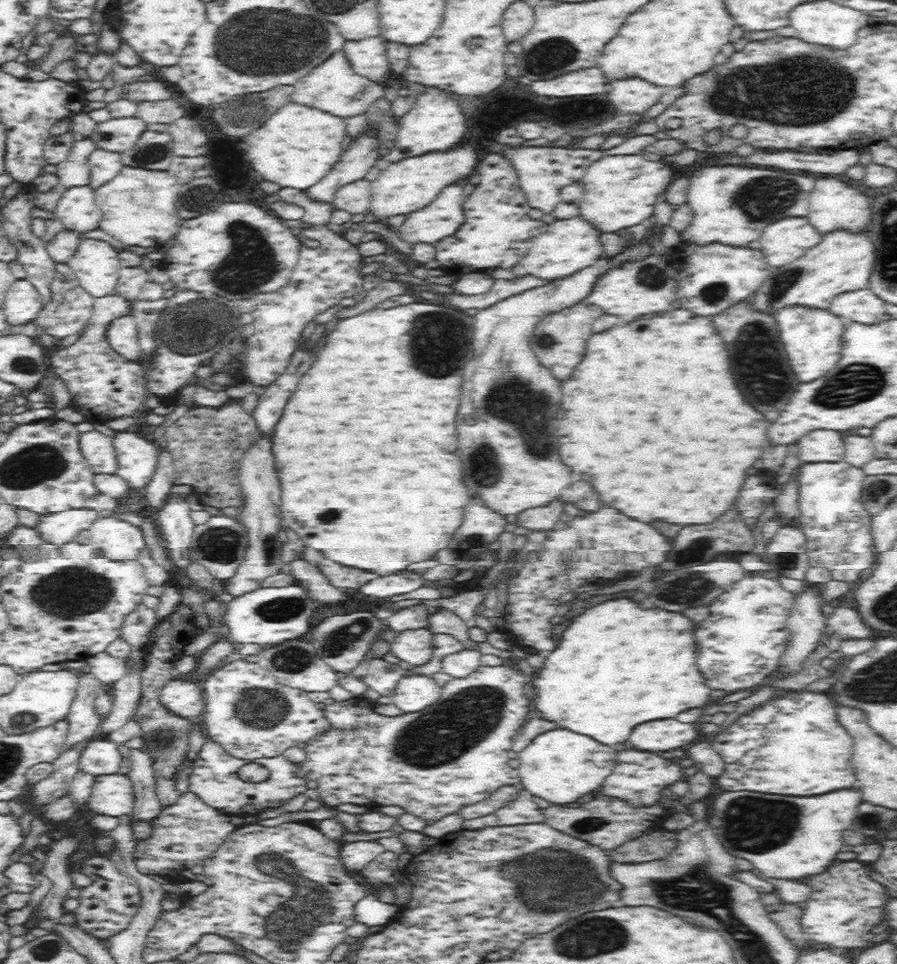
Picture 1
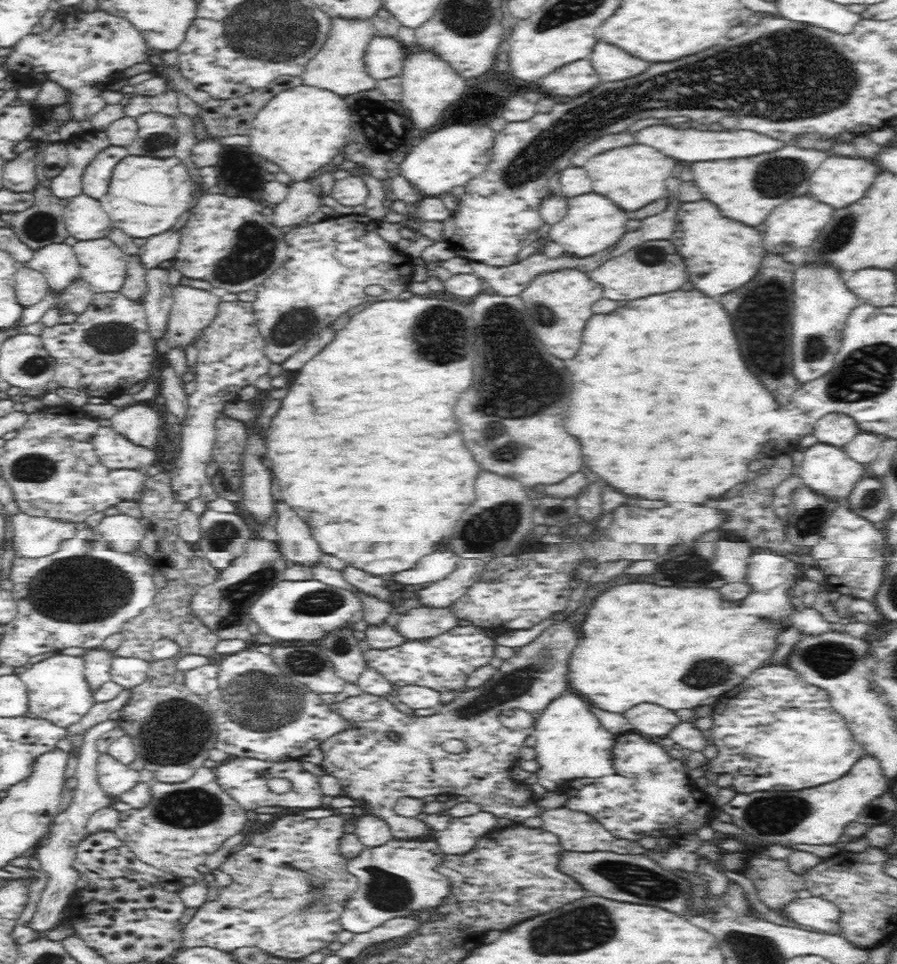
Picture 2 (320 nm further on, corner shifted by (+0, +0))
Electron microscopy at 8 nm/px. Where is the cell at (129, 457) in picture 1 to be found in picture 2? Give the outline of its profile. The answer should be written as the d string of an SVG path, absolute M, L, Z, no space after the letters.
M138 402L116 412L110 418L110 427L137 447L155 451L162 421L152 407Z

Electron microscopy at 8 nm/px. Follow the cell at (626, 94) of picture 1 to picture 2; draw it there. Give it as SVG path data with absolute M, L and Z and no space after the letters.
M603 42L596 44L590 61L602 82L630 80L634 76L640 76L650 66L648 62L630 56L621 48Z

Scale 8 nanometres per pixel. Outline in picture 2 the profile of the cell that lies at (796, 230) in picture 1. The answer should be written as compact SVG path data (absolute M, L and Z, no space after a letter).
M806 195L785 202L780 208L776 208L762 224L761 235L764 238L766 253L785 255L792 250L810 247L832 218L833 212L833 209L826 204L821 204Z

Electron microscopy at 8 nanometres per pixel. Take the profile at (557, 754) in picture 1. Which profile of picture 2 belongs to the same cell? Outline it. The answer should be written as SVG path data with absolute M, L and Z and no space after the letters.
M567 694L554 698L537 716L533 724L536 738L537 769L532 781L537 781L547 791L561 791L564 782L580 778L604 778L614 772L612 764L612 746L616 736L607 731L598 718L590 711L590 706L578 695Z

